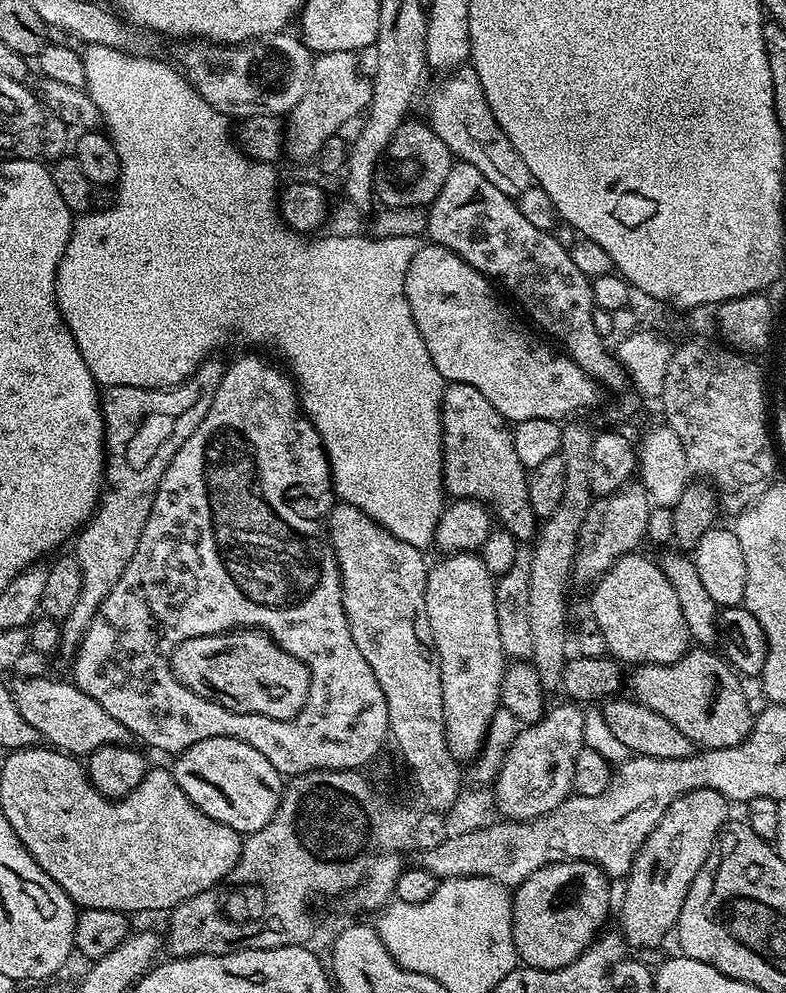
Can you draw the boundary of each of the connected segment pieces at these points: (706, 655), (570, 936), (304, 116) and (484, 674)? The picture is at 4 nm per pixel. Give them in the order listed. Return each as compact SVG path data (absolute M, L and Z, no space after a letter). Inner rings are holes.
M693 647L673 664L642 664L633 672L631 695L650 706L654 714L674 722L701 749L738 746L752 733L754 708L752 712L740 689L741 677L727 660L707 647Z
M562 860L558 864L547 864L516 885L511 893L512 937L519 963L543 972L553 972L574 963L601 935L600 927L608 916L608 884L609 877L596 864L585 860Z
M321 52L313 59L306 94L300 96L298 106L292 108L286 120L284 150L289 157L292 155L296 160L311 161L322 146L322 142L326 142L326 138L337 135L343 124L350 123L356 115L359 117L367 109L368 104L372 101L372 81L366 72L360 69L360 59L361 57L354 52Z
M453 552L433 563L426 578L426 618L434 638L442 678L444 737L452 759L475 761L488 739L488 727L501 707L500 687L506 655L494 610L496 580L479 555Z

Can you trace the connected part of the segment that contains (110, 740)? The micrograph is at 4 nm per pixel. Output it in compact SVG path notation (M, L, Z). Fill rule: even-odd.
M46 676L38 679L17 677L10 691L19 713L49 745L69 755L84 758L104 745L125 745L131 739L132 735L126 726L110 717L98 702L76 687L75 683L48 679Z

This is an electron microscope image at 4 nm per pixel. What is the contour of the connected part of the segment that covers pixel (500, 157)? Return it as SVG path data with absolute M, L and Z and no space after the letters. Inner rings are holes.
M460 66L454 74L445 76L448 77L438 81L424 100L426 123L432 127L434 134L438 134L438 138L442 138L442 142L446 142L457 161L474 166L474 170L494 182L494 186L506 195L513 198L521 196L527 188L533 187L532 175L526 162L522 162L522 154L514 150L510 138L506 138L502 126L498 126L475 68Z

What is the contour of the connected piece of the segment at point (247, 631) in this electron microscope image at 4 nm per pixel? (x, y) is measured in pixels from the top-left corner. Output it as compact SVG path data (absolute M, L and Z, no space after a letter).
M233 628L230 632L215 632L213 636L199 636L182 642L170 657L170 670L186 690L206 698L231 712L258 714L275 720L289 720L302 710L310 690L308 667L294 658L259 628Z

